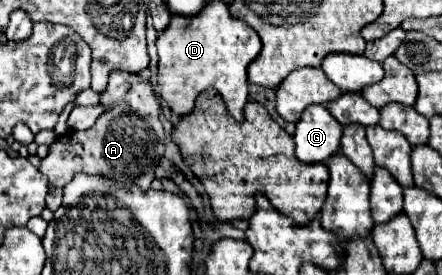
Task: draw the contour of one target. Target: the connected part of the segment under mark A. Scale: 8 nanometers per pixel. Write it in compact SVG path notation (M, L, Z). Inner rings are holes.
M116 70L112 72L108 88L100 94L100 98L104 104L112 104L112 110L104 112L90 130L60 136L50 146L48 156L40 162L38 170L46 174L50 182L46 208L52 212L62 206L64 186L74 178L74 174L84 172L116 180L136 178L154 170L164 156L164 130L158 118L158 96L154 94L150 82L140 80L136 74Z

